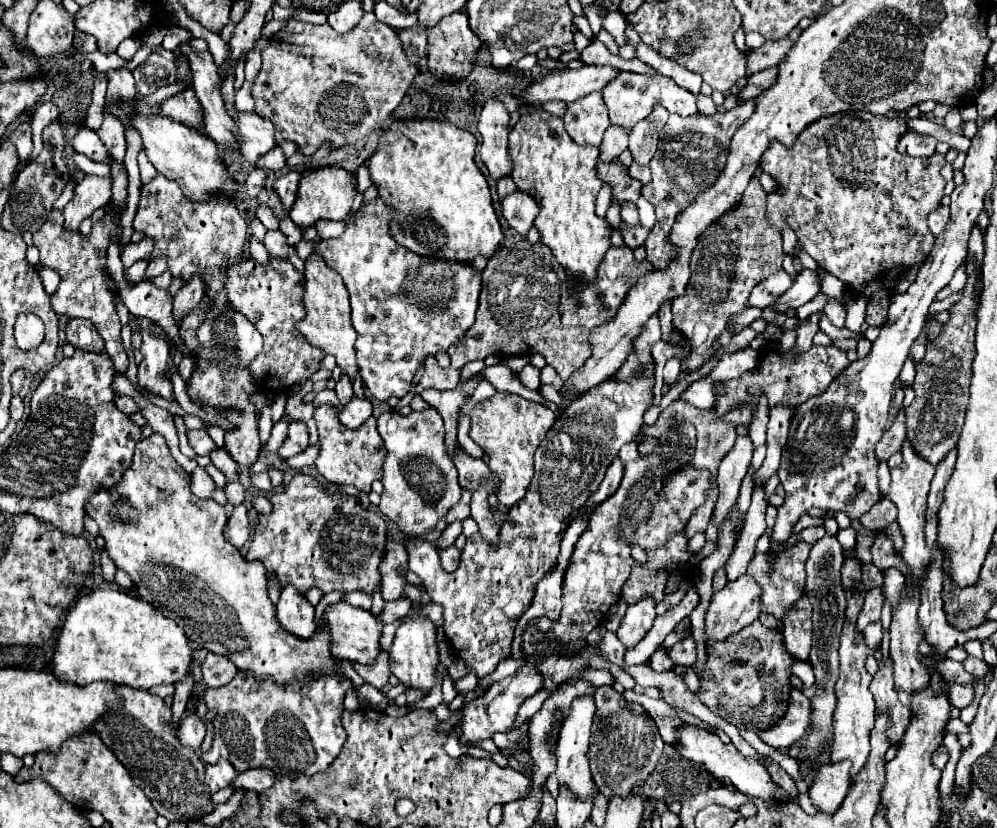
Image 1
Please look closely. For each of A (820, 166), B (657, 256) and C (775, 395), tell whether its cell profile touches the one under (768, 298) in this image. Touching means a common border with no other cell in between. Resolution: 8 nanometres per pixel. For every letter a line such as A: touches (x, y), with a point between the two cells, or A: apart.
A: apart
B: apart
C: apart

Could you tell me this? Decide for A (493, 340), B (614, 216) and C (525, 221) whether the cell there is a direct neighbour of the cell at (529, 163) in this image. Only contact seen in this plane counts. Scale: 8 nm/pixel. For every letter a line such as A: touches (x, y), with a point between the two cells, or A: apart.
A: touches (595, 271)
B: touches (608, 224)
C: touches (533, 200)

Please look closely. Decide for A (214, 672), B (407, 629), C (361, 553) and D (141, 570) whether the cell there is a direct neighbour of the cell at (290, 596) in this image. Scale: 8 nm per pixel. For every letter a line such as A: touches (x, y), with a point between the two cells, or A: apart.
A: apart
B: apart
C: touches (294, 589)
D: touches (289, 633)

